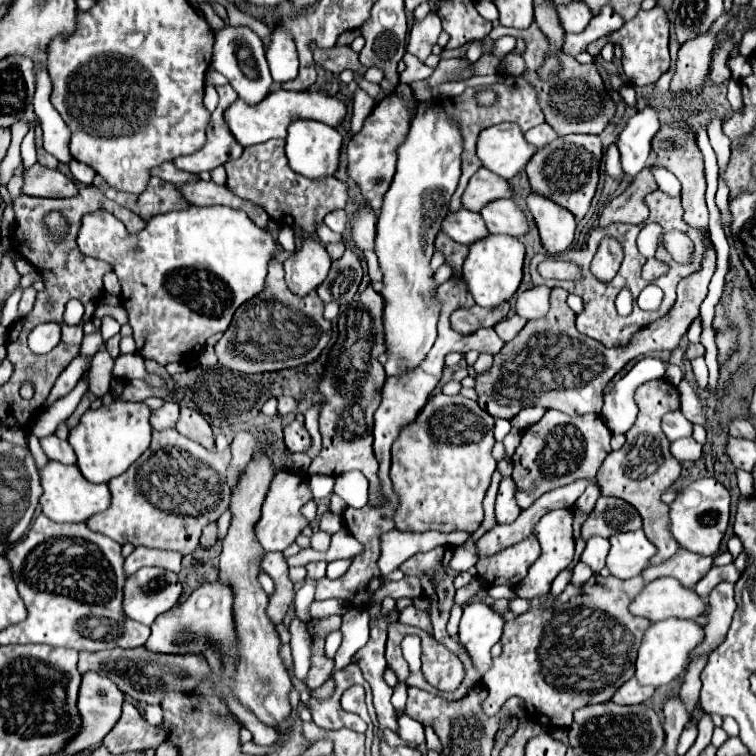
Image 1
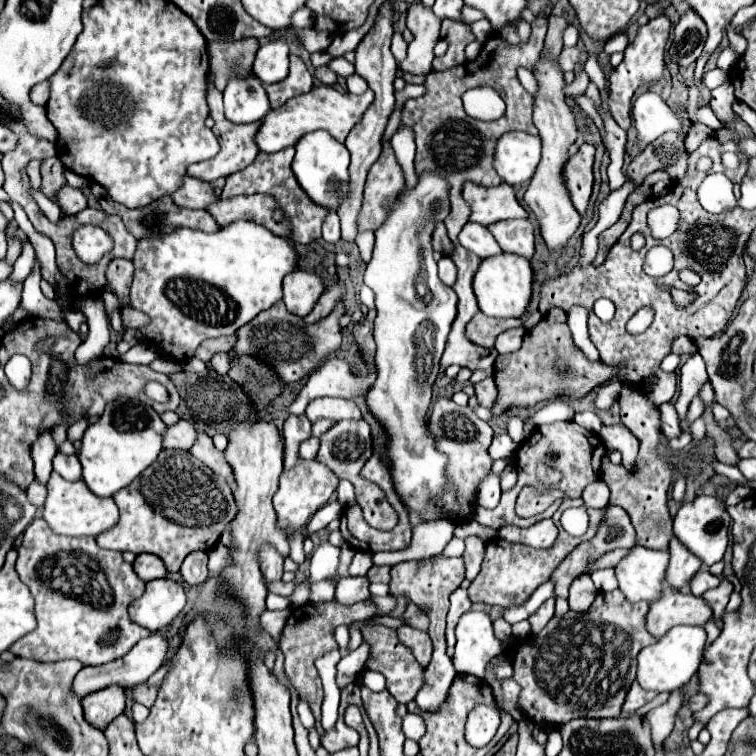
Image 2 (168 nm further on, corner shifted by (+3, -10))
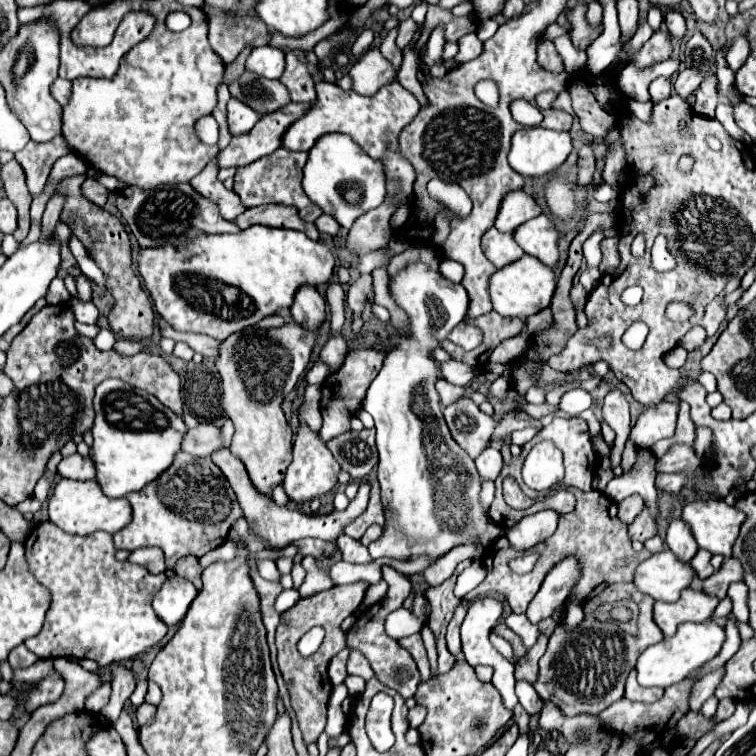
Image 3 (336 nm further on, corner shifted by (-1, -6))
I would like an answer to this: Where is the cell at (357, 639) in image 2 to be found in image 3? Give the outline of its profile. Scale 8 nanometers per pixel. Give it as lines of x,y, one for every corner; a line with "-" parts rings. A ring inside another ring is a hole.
350,648
350,658
348,658
348,674
362,676
364,680
370,680
370,678
374,676
368,660
366,660
360,652
356,652
356,650
352,650
352,648

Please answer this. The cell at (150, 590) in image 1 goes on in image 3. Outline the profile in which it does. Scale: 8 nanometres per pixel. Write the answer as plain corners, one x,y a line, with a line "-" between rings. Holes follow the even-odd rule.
170,576
162,584
162,588
156,592
156,596
152,600
152,608
164,624
172,626
186,616
186,610
192,604
192,600
196,598
196,594
198,592
192,582
188,582
180,576

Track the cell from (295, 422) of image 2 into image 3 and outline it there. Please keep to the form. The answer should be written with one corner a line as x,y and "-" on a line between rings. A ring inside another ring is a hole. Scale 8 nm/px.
320,384
314,386
306,386
304,390
304,400
300,404
298,410
298,418
302,424
308,424
308,428
312,428
312,432
318,432
322,426
322,414
320,414

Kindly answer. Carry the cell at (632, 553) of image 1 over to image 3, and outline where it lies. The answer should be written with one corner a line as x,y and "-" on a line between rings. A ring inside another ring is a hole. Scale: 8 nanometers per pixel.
670,548
652,554
642,560
634,572
634,586
662,602
676,602
680,592
690,586
694,578
694,570
690,564
682,564

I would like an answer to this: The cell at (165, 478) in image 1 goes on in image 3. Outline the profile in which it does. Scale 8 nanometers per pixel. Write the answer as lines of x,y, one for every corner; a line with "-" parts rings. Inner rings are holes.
178,452
176,460
170,464
168,470
164,470
156,480
146,484
140,492
130,492
126,498
132,506
132,522
114,534
116,548
132,552
144,546
158,546
166,556
168,570
172,570
182,556
192,554
200,558
206,552
224,544
230,526
242,516
242,508
236,500
236,494
230,488
224,474
220,472
220,468
210,458
196,458
196,456
188,456
186,452

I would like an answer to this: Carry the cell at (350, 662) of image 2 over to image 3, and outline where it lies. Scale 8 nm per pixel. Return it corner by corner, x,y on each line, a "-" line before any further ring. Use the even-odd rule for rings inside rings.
338,684
332,688
330,700
328,700
328,724
326,730
330,736
338,736
346,732
346,714
342,712
342,702
348,696
346,684

